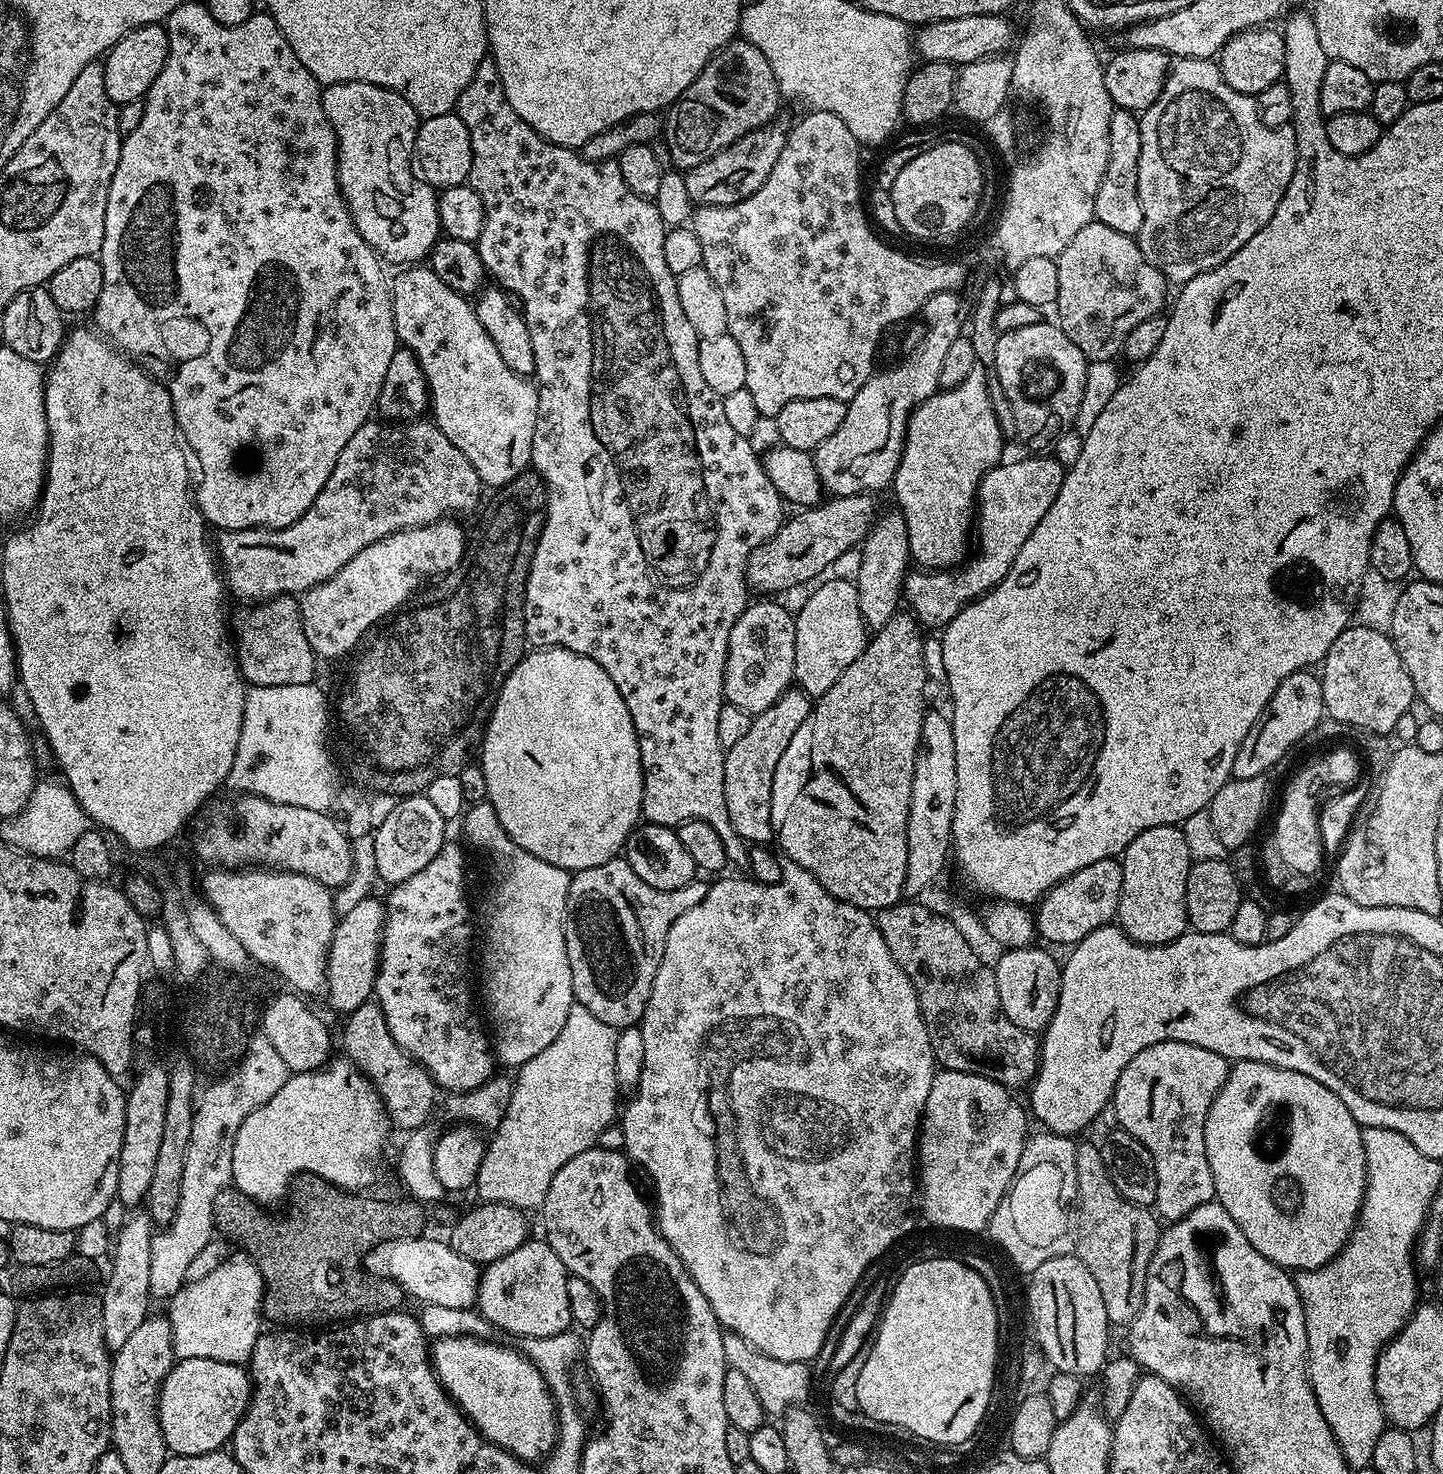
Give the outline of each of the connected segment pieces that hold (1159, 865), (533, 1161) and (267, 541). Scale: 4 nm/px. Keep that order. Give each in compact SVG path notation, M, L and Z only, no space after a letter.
M1175 824L1142 830L1122 854L1122 894L1116 920L1135 944L1169 944L1189 931L1186 878L1194 861L1183 827Z
M573 1003L558 1038L554 1038L554 1042L550 1042L542 1054L534 1054L530 1062L520 1065L512 1080L510 1106L506 1106L502 1122L491 1133L492 1141L487 1141L484 1157L478 1166L474 1192L477 1192L479 1201L513 1205L526 1212L534 1208L541 1209L546 1190L550 1190L550 1182L554 1182L554 1174L558 1174L558 1170L562 1170L562 1166L566 1166L574 1154L582 1154L582 1150L597 1147L602 1130L606 1130L618 1116L618 1085L614 1070L616 1034L617 1029L594 1018L586 1006Z
M376 418L369 419L368 423L356 431L354 438L346 442L342 454L338 454L338 462L330 478L326 478L326 486L320 491L318 498L314 498L310 510L306 510L306 514L302 514L298 522L285 528L243 528L224 536L224 564L228 564L228 576L232 576L232 588L236 588L236 592L244 592L244 596L272 596L272 592L282 596L296 596L309 592L314 586L331 580L334 574L338 574L338 570L342 570L342 566L346 566L346 562L350 562L350 558L354 558L354 554L358 554L358 550L366 550L366 546L390 534L401 532L404 528L424 528L427 524L436 523L437 520L455 517L455 512L472 512L476 507L481 507L482 485L478 478L478 470L470 466L470 458L466 458L466 454L462 454L462 450L458 450L458 446L454 446L454 442L450 442L450 438L446 438L446 434L442 434L442 430L436 427L435 423L424 418L417 418L411 422L383 423L379 424Z

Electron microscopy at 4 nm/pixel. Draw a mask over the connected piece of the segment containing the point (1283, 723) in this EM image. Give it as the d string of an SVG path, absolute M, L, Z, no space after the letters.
M1305 670L1290 674L1274 690L1270 702L1266 702L1266 710L1254 722L1250 734L1242 738L1242 746L1238 746L1238 758L1234 758L1232 776L1235 779L1258 778L1265 775L1300 739L1311 737L1320 720L1325 719L1324 699L1322 698L1322 682L1315 671Z

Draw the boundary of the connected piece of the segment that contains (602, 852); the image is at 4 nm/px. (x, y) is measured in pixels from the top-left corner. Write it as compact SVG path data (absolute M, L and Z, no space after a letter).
M538 648L529 651L516 663L514 670L510 670L504 685L496 694L496 705L488 717L484 739L478 749L479 755L478 766L486 778L487 803L494 806L494 814L498 814L502 830L506 830L506 834L510 834L510 838L518 842L522 850L534 854L534 858L542 858L542 862L550 862L550 866L565 868L569 874L590 870L590 866L602 866L602 862L617 859L623 853L628 835L633 832L637 824L641 823L640 807L644 793L644 775L640 761L640 743L636 737L636 727L630 718L630 710L626 710L626 702L622 694L618 694L618 686L610 682L610 674L606 674L606 670L598 666L598 662L582 654L574 654L574 650Z

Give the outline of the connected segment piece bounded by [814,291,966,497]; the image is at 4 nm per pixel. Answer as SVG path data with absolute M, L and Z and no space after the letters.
M959 291L939 292L930 297L929 300L920 307L919 315L924 316L924 329L920 332L920 337L912 344L912 349L904 356L901 364L896 364L893 368L888 368L885 372L877 371L854 394L852 400L847 401L848 409L846 418L822 446L818 446L814 453L818 478L820 479L823 491L837 496L858 496L861 494L876 494L879 488L887 489L891 485L894 474L898 470L900 455L904 449L904 439L908 429L908 417L910 413L926 398L930 398L940 388L940 374L942 372L942 362L946 359L946 354L950 351L950 346L960 335L966 324L966 308L960 305Z

